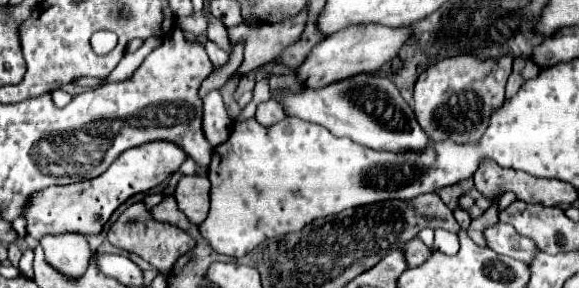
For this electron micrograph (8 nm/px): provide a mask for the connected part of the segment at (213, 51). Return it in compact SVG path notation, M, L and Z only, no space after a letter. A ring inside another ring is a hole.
M207 39L207 41L205 42L205 48L215 69L221 67L228 61L229 55L225 53L223 50L221 50L211 40Z

